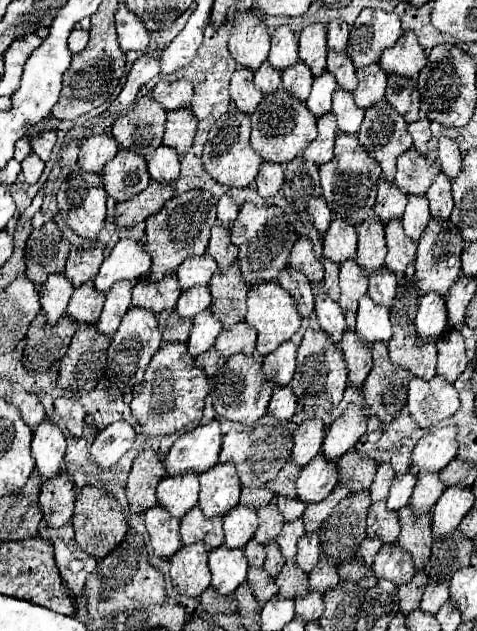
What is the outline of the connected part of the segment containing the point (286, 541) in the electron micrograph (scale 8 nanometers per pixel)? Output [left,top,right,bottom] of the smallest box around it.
[275,520,305,562]

